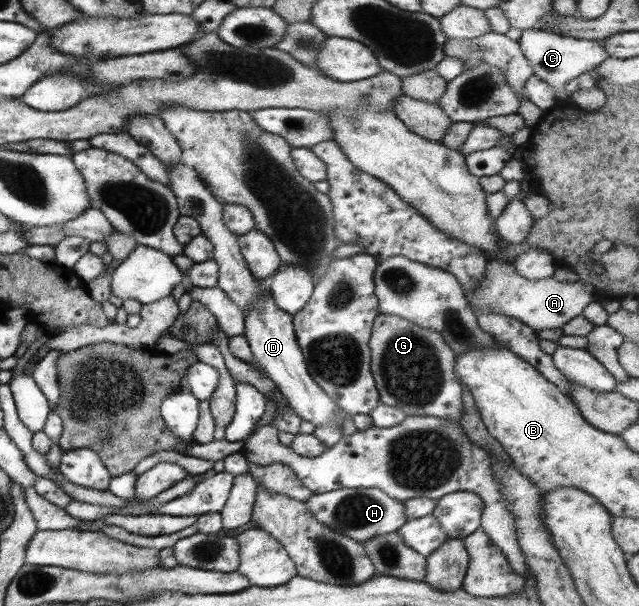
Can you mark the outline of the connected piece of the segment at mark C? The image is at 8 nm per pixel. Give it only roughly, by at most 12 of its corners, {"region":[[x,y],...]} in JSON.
{"region":[[534,28],[518,43],[532,75],[564,86],[609,57],[601,41]]}

